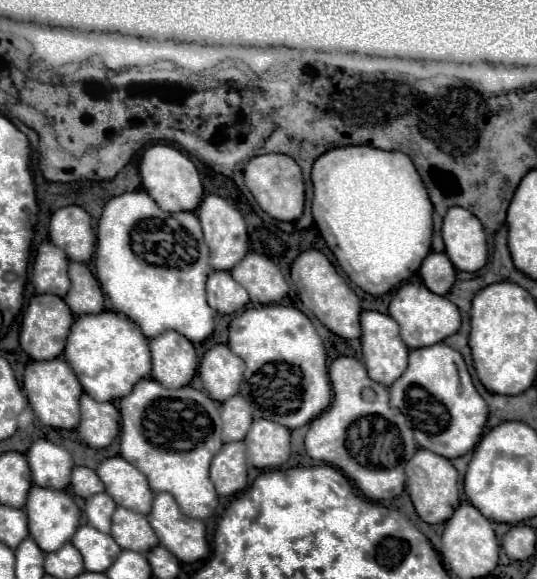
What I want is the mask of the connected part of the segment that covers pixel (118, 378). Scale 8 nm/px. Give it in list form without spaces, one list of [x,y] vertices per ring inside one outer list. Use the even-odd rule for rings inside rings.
[[[114,311],[76,317],[66,341],[64,359],[78,375],[84,391],[98,401],[114,401],[128,395],[130,387],[150,373],[148,339],[132,319]]]

